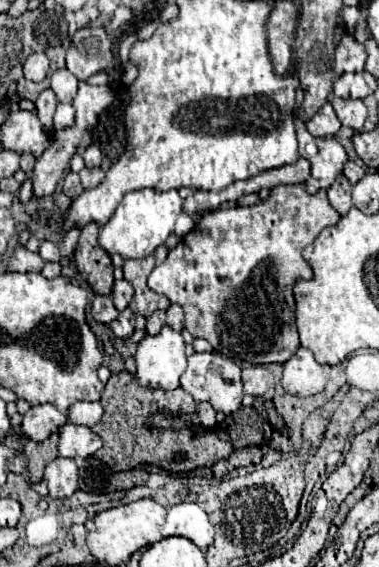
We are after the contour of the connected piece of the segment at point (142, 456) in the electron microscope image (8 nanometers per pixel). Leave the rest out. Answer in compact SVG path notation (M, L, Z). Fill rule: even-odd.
M121 371L117 375L111 375L111 379L105 385L105 391L99 401L105 409L103 419L93 427L93 431L101 437L103 447L95 453L95 459L107 463L113 471L129 471L139 465L151 463L159 465L161 469L169 473L181 473L195 467L211 467L219 459L225 459L231 455L233 447L227 441L221 441L215 431L203 429L203 427L191 427L185 431L151 431L145 427L145 419L153 411L167 411L167 413L189 413L197 409L197 403L193 397L177 387L173 391L163 389L143 389L137 383L137 377ZM179 453L185 453L185 461L175 461Z

